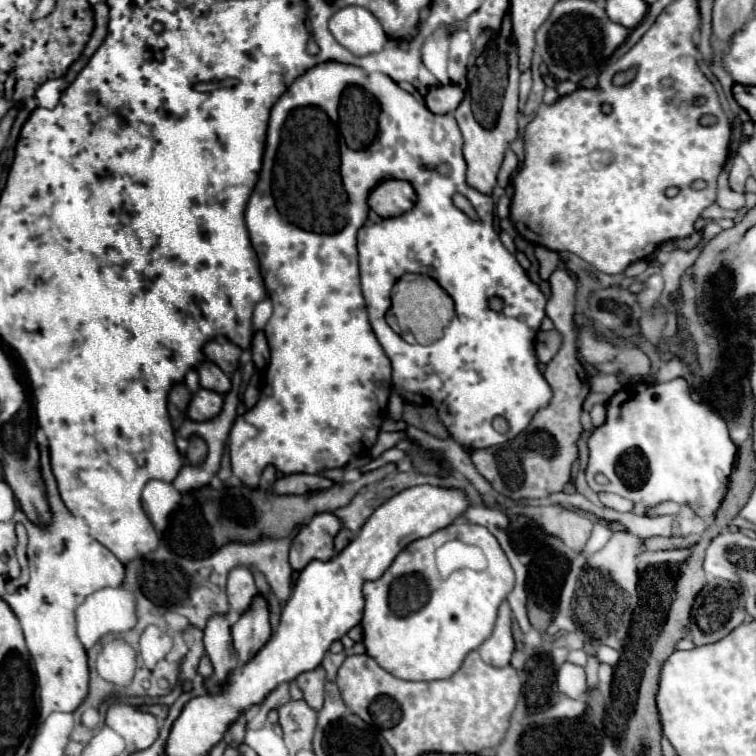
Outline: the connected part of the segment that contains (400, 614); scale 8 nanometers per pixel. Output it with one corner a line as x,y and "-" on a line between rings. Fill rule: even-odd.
456,521
424,539
410,543
400,551
378,581
364,583
366,607
360,625
364,631
366,653
374,657
382,669
400,679
446,679
460,669
470,651
478,649
492,635
498,607
512,591
512,585
514,571
496,537
482,525
-
440,545
448,545
448,549
434,555

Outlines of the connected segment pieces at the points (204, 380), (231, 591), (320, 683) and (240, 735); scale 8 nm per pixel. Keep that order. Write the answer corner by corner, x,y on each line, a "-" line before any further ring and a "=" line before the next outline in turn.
204,361
200,367
198,367
198,375
200,375
200,385
204,389
210,389
210,391
216,391
220,395
228,393
230,389
230,377
212,361
=
248,567
232,569
230,575
228,575
226,593
228,593
228,601
230,601
232,611
236,611
238,615
248,611
252,599
258,595
252,571
=
316,667
308,673
302,673
300,677
294,679
294,683
304,693
304,701
314,711
320,711
322,705
324,705
324,679
326,679
326,673
324,673
322,667
=
238,717
226,731
226,741
232,747
240,747
244,743
244,735
246,735
246,717

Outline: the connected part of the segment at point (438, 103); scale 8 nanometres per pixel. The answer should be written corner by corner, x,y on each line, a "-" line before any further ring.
438,85
436,89
432,89
428,95
426,95
426,105
432,113
438,113
438,115
444,115
448,111
454,111
460,101
462,101
462,89
458,85
450,85
450,87
442,87

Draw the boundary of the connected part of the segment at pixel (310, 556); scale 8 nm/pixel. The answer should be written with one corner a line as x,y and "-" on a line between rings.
320,513
300,529
290,547
290,565
302,571
310,561
328,561
334,557
334,537
342,523
334,513

